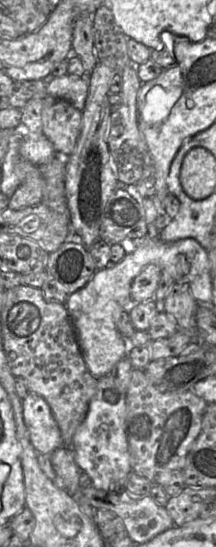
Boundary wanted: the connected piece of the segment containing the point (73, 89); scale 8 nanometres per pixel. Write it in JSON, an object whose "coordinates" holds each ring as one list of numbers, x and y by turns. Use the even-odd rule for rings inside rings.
{"coordinates":[[65,74,47,80,47,94,70,102,75,108,83,111,88,95,88,75,74,76]]}

